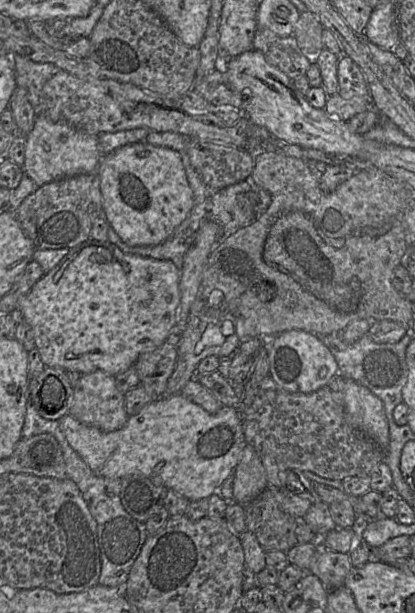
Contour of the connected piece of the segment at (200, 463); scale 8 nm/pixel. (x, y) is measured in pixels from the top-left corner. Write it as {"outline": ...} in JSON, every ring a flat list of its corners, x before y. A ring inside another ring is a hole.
{"outline":[[181,393,169,398,154,398,139,413,129,416,127,423,121,429,112,432,103,432,78,421,69,414,58,422,72,449,96,475,106,478,142,475,156,485,174,490,190,502,208,499,219,491,221,484,231,472,233,473,247,444,241,416,234,408,222,405,217,413,210,414]]}

